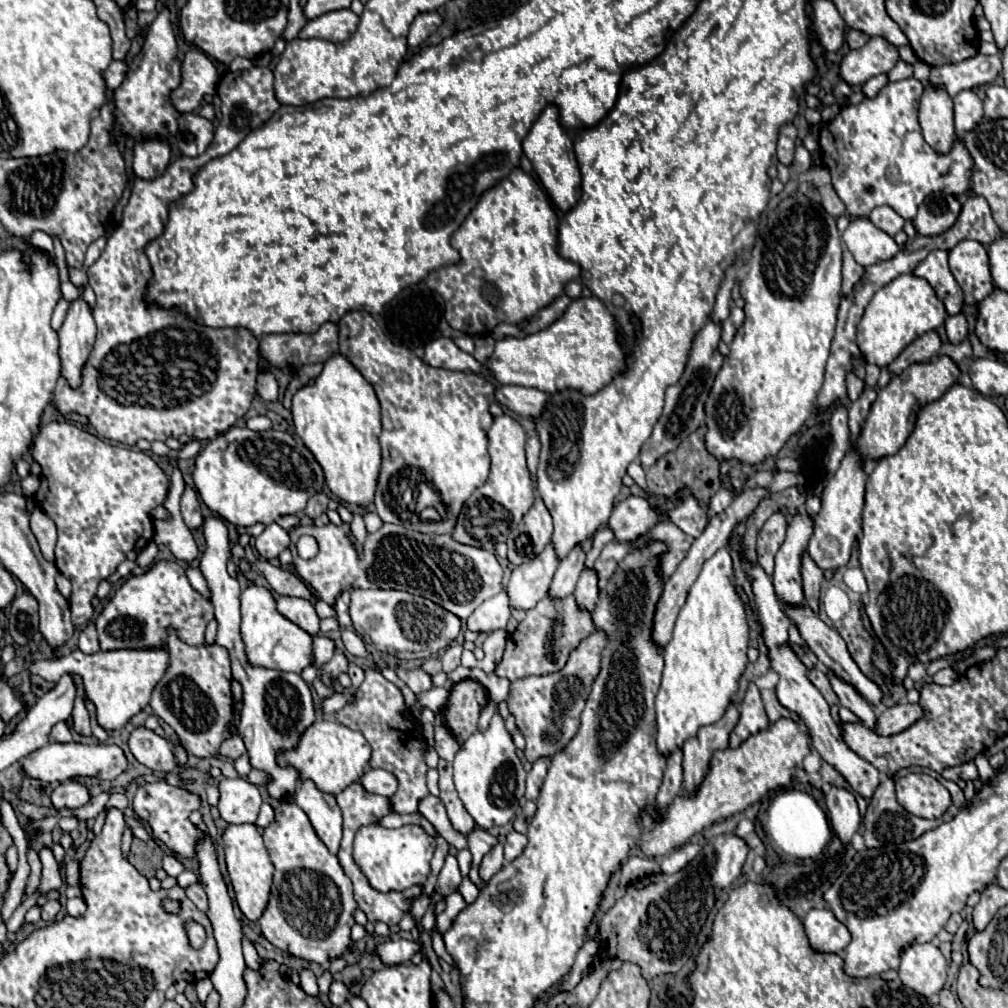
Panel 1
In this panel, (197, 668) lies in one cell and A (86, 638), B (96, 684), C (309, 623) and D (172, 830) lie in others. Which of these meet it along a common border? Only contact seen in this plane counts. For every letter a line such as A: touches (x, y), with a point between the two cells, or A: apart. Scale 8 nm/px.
A: apart
B: touches (162, 676)
C: apart
D: apart

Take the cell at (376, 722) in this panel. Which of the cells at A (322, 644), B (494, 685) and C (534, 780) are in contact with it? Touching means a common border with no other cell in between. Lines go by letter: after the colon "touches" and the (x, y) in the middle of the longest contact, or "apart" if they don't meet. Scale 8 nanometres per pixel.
A: apart
B: apart
C: apart

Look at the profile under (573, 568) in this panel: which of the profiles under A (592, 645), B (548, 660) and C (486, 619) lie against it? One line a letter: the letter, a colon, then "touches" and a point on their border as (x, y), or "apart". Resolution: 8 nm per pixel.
A: apart
B: touches (559, 597)
C: apart

